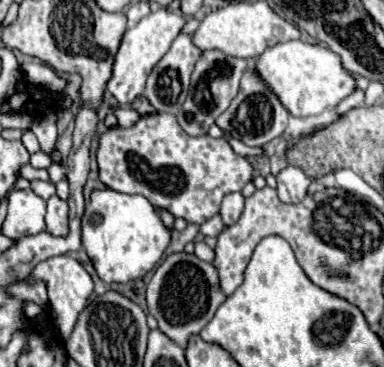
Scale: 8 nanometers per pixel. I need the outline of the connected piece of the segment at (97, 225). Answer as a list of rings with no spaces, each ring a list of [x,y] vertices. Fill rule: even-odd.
[[[94,189],[82,215],[84,249],[96,273],[106,283],[128,283],[142,279],[162,259],[170,245],[170,229],[162,223],[154,205],[140,195],[126,195],[114,189]]]

